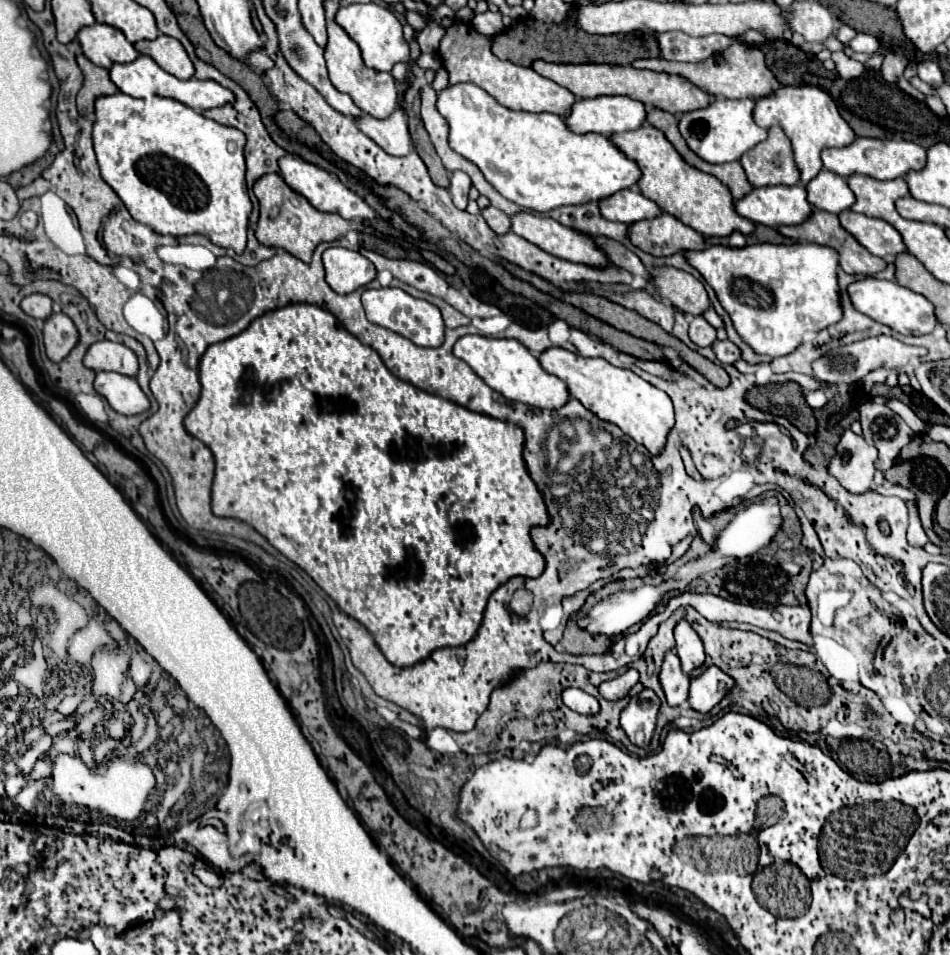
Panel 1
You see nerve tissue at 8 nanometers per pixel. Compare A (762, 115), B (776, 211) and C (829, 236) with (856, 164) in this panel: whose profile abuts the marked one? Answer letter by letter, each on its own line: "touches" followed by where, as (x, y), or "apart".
A: touches (833, 147)
B: apart
C: apart

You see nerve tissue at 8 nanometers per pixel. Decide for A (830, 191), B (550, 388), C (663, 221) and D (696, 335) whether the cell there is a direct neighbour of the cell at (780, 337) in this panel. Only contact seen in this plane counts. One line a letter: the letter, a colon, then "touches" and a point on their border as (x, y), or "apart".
A: apart
B: apart
C: touches (695, 250)
D: apart

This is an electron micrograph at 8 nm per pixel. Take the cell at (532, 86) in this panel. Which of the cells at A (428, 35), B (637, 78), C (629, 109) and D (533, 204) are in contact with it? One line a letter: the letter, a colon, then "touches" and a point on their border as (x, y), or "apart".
A: touches (440, 40)
B: touches (554, 82)
C: touches (571, 108)
D: touches (503, 104)

